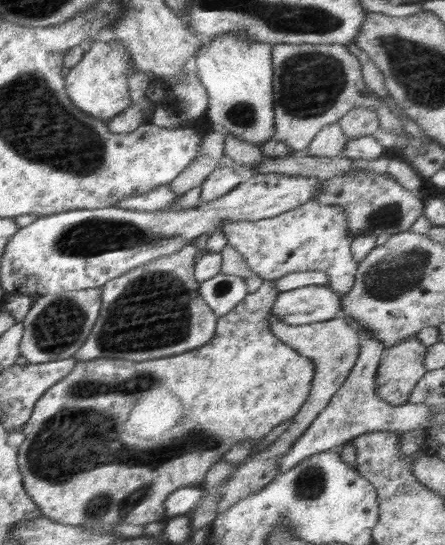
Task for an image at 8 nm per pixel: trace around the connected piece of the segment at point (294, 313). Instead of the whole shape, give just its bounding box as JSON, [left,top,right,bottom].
[271,285,340,326]

